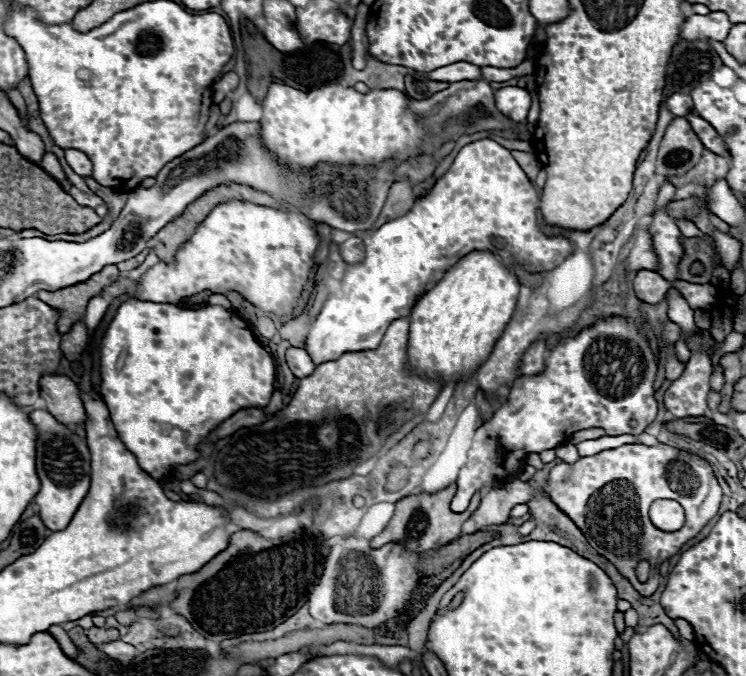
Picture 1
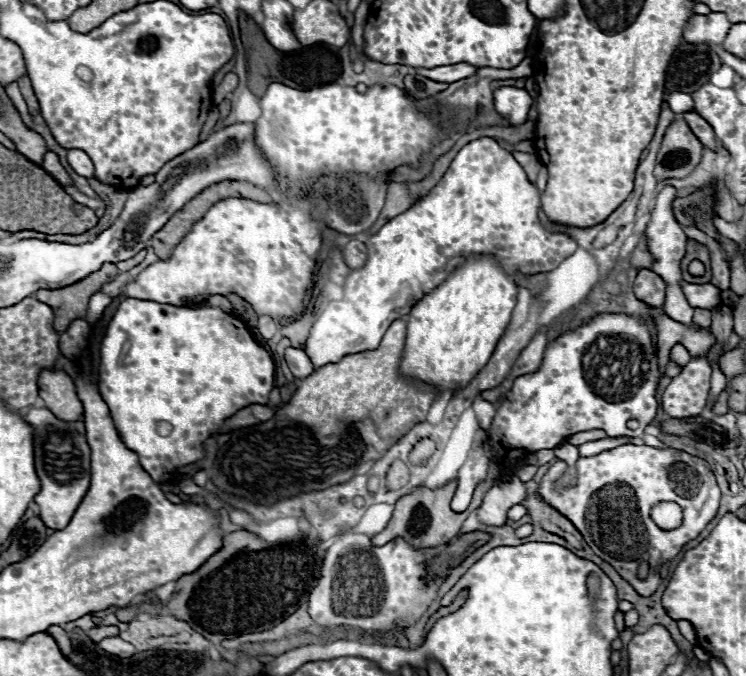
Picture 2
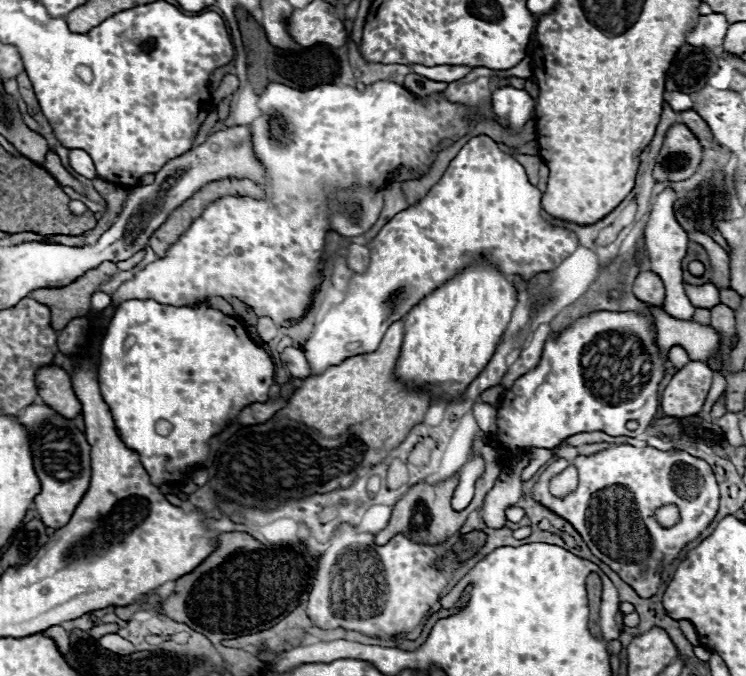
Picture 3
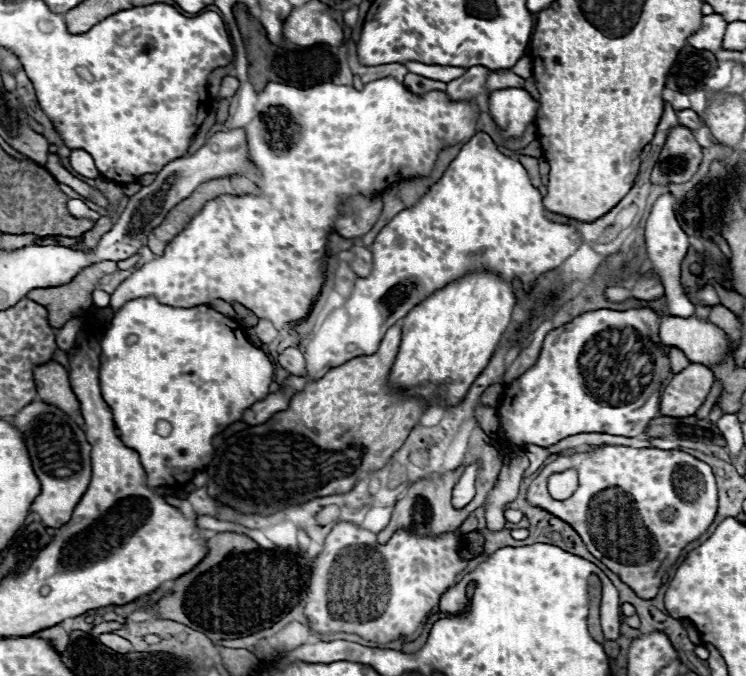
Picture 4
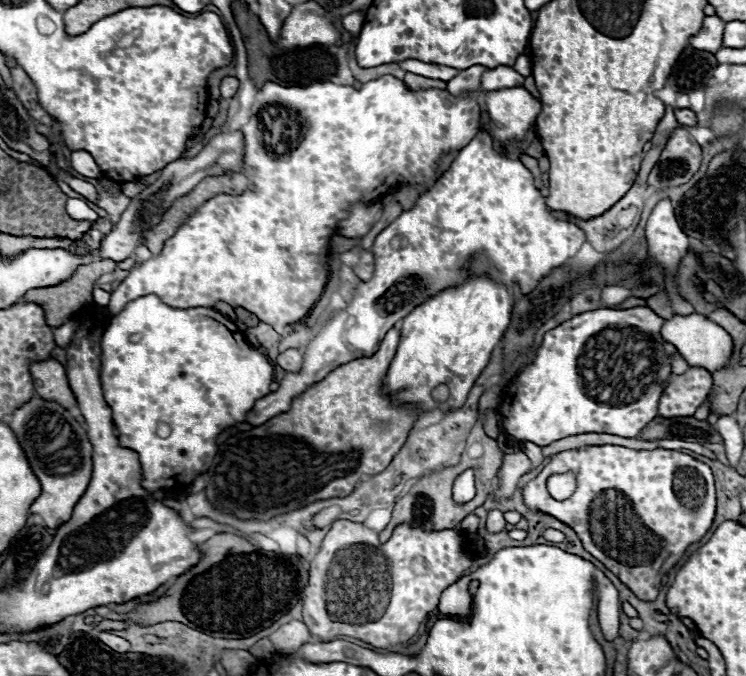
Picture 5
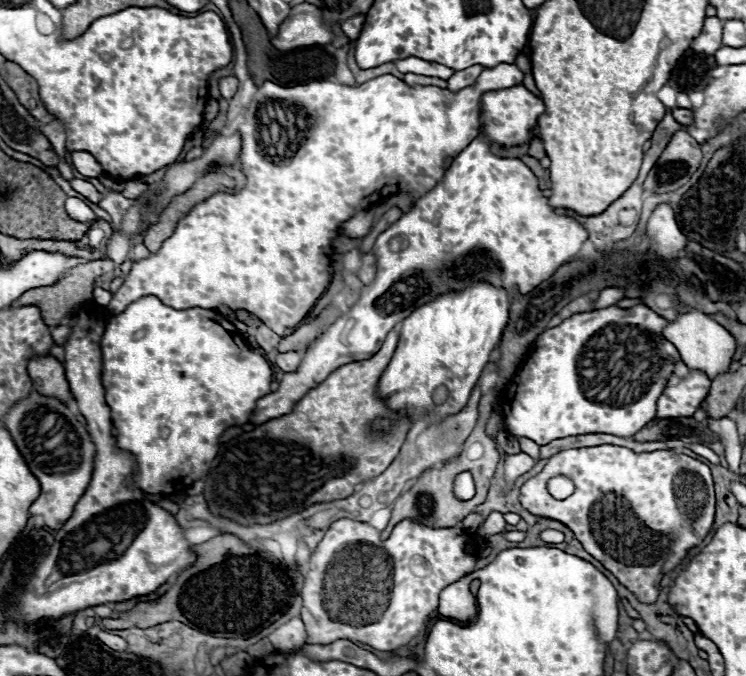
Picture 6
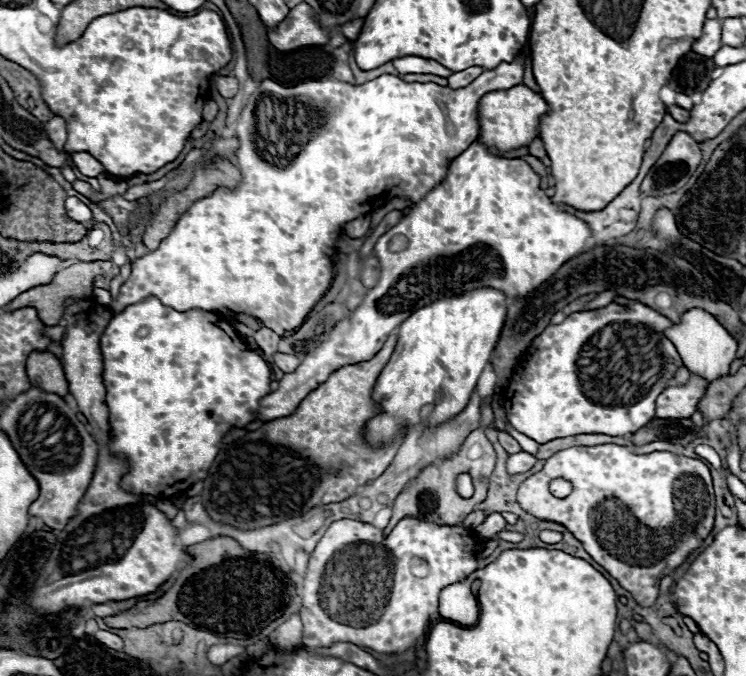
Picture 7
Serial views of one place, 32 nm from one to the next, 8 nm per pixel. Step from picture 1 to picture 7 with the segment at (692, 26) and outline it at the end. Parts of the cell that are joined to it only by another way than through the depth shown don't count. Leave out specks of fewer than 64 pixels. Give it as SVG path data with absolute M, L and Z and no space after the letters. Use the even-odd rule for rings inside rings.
M706 20L704 22L704 30L702 30L702 36L692 44L692 50L694 52L700 52L702 56L712 58L722 48L720 28L722 28L720 20Z

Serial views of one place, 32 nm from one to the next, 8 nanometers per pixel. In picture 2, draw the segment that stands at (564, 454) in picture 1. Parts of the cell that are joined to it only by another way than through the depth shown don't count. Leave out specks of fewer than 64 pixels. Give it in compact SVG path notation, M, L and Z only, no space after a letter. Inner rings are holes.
M563 443L554 449L555 456L564 460L569 466L574 466L579 458L578 447L569 443Z

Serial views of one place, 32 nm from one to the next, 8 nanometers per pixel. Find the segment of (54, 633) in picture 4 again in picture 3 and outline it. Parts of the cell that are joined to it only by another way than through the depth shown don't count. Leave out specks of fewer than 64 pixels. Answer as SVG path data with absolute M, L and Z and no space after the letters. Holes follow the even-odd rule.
M52 626L52 628L44 630L42 634L44 634L46 638L52 638L54 644L58 646L58 650L60 650L62 654L68 652L68 648L70 648L70 640L68 640L68 632L66 632L62 626Z

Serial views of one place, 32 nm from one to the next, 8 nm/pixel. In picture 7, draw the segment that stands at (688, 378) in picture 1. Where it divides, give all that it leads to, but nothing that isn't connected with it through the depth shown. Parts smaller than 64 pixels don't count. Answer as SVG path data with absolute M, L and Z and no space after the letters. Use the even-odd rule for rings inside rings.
M690 376L684 386L666 388L656 400L658 418L690 418L696 412L696 404L704 394L708 382L700 376Z

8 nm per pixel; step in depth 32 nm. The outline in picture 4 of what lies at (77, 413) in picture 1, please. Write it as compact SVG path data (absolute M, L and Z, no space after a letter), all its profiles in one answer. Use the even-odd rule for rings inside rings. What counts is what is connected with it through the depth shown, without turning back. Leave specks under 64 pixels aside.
M50 360L34 366L34 382L36 382L38 396L42 400L48 400L48 404L56 404L68 414L80 406L70 388L68 372L58 362Z

